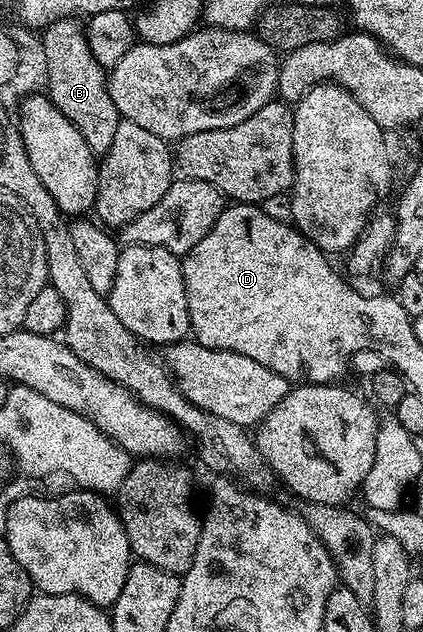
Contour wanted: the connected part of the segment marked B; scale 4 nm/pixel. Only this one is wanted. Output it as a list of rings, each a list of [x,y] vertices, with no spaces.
[[[70,19],[56,21],[40,34],[44,54],[47,55],[47,96],[71,123],[87,139],[87,147],[91,147],[94,155],[104,155],[115,140],[115,130],[122,121],[115,103],[109,94],[107,71],[91,55],[89,40],[85,37],[85,29],[80,20]]]

